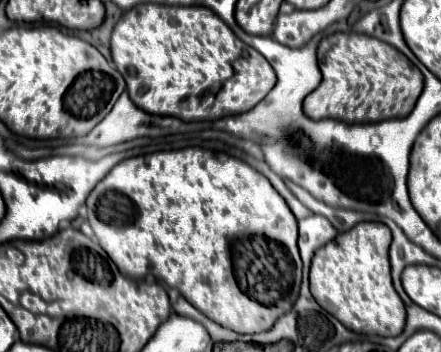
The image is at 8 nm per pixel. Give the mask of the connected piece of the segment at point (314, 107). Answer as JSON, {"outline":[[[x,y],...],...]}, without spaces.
{"outline":[[[338,31],[318,45],[322,83],[304,99],[310,119],[340,119],[344,123],[372,123],[406,117],[422,93],[422,73],[392,45],[354,31]]]}

